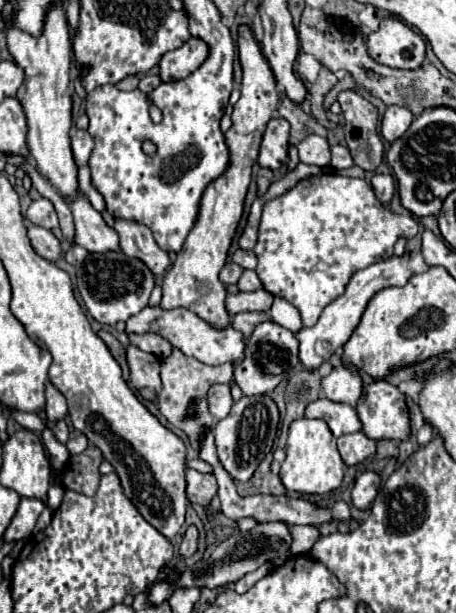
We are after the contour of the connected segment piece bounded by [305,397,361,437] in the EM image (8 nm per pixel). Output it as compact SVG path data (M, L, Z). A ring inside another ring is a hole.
M319 397L315 403L309 403L305 409L307 419L323 419L335 437L345 433L361 431L361 421L357 411L351 405L329 401L327 397Z

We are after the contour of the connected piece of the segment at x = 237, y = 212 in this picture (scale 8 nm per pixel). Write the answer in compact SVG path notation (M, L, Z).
M239 25L237 49L239 49L243 81L241 81L241 97L233 105L233 113L231 113L233 125L225 133L225 143L229 147L229 167L223 175L219 175L219 179L211 181L205 187L199 203L197 221L189 231L181 251L177 253L173 267L165 273L163 299L161 299L161 309L169 311L173 307L183 307L197 313L201 319L207 319L215 327L229 325L229 315L225 309L227 291L225 291L225 285L219 281L219 271L225 265L231 239L243 215L243 201L247 195L247 187L251 183L251 167L257 161L265 127L279 103L275 75L249 25Z

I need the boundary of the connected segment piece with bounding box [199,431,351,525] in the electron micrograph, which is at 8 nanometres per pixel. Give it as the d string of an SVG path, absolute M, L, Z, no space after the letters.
M205 433L203 437L203 447L199 451L199 457L207 463L213 465L213 473L215 473L215 479L219 483L219 497L221 497L221 509L223 513L237 521L241 517L253 517L257 519L259 523L263 521L285 521L285 523L291 523L291 525L317 525L317 523L325 523L325 521L349 521L351 519L351 513L349 513L349 505L345 501L337 501L331 509L321 509L317 507L315 503L309 503L305 499L299 499L299 497L275 497L275 495L251 495L251 497L239 497L239 493L235 491L235 483L231 479L231 475L227 475L227 471L221 467L219 459L217 459L217 451L215 451L215 443L213 443L213 433Z

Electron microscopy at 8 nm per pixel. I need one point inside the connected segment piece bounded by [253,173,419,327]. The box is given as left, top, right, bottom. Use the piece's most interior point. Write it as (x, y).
(311, 240)

